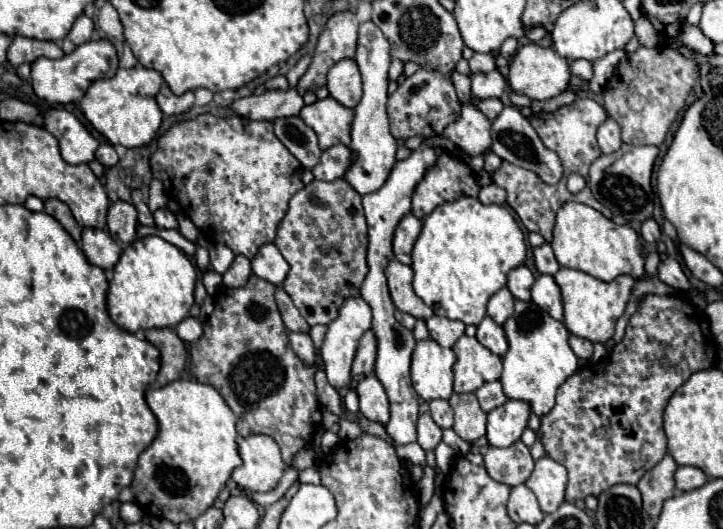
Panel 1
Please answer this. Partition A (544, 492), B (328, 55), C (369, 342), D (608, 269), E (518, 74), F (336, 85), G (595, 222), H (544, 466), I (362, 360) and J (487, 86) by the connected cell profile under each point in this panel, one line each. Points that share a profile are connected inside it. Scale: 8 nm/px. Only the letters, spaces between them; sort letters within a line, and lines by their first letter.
A H
B
C I
D G
E
F
J

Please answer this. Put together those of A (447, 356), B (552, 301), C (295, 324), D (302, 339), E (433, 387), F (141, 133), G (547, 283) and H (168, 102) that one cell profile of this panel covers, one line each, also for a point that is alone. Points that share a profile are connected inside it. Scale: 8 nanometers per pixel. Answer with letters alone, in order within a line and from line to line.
A E
B G
C
D
F
H

